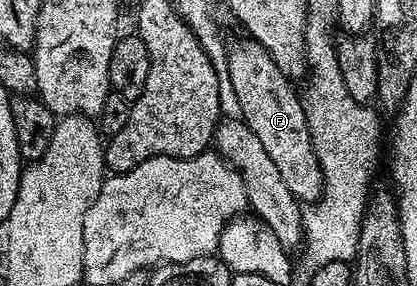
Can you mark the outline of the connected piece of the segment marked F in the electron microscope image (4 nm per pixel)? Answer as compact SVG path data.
M254 41L249 45L228 48L229 80L239 101L240 118L244 119L251 133L259 137L263 149L271 156L283 181L287 181L287 189L291 189L293 196L299 201L316 201L321 198L325 182L313 152L302 96L298 88L297 91L293 88L294 80L280 71L267 49Z

